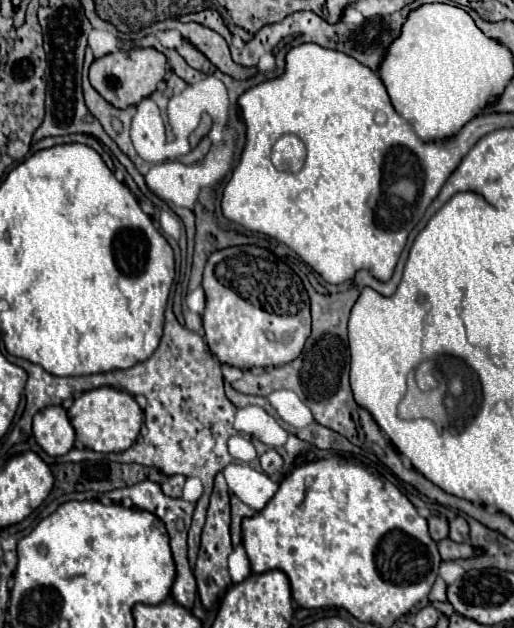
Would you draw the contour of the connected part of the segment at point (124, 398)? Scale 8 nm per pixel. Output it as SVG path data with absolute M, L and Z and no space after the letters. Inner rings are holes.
M99 387L75 399L75 403L69 409L69 421L75 429L77 439L85 447L99 453L123 453L135 443L141 431L143 411L129 393L117 391L113 387Z

